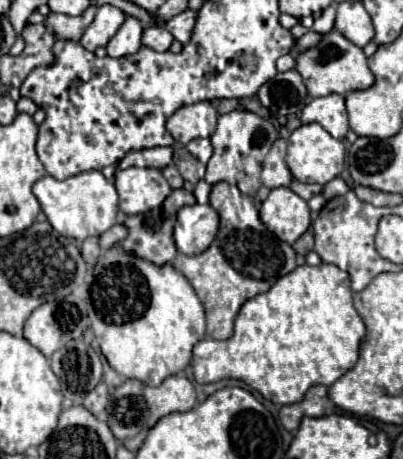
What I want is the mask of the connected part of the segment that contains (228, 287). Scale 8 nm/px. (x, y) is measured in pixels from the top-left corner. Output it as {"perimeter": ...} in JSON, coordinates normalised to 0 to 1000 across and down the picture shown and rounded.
{"perimeter":[[[566,397],[531,401],[521,418],[521,449],[546,471],[546,492],[531,527],[491,558],[442,553],[432,584],[467,606],[496,658],[506,662],[516,728],[526,736],[556,741],[576,732],[581,693],[596,667],[615,649],[665,632],[685,606],[700,606],[734,584],[734,549],[720,532],[690,523],[675,505],[660,501],[660,492],[645,484],[640,453],[630,449],[625,431],[596,423],[586,405]]]}

